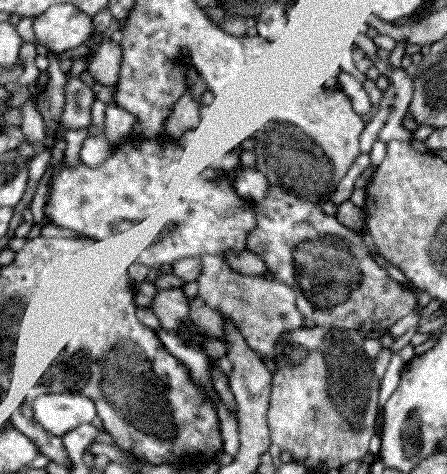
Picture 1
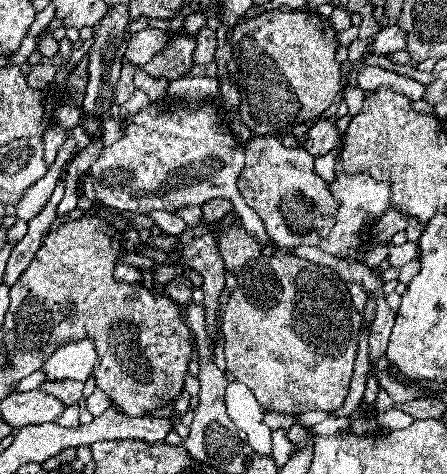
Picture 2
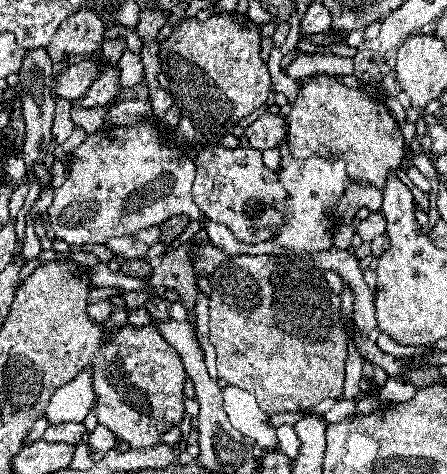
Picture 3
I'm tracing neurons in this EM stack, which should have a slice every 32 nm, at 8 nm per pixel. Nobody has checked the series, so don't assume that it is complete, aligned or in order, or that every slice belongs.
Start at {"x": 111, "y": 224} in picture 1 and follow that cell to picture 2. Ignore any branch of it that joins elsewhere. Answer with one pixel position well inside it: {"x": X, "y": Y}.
{"x": 173, "y": 154}

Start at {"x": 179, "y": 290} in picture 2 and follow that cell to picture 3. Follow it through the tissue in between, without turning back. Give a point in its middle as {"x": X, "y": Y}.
{"x": 159, "y": 310}

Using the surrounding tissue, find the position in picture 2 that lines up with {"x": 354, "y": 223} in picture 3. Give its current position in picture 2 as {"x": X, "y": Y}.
{"x": 389, "y": 245}

